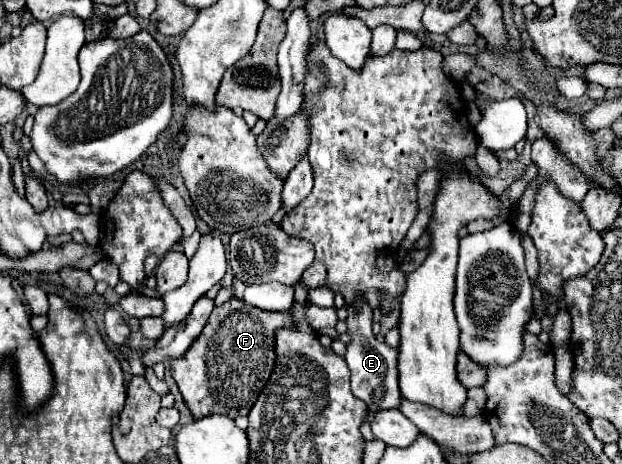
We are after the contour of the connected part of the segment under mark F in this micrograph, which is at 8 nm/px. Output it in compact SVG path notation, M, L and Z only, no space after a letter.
M239 298L215 306L195 346L183 358L171 358L169 362L171 376L193 418L209 414L227 414L229 418L247 416L275 368L275 330L291 326L295 326L291 312L259 310Z

